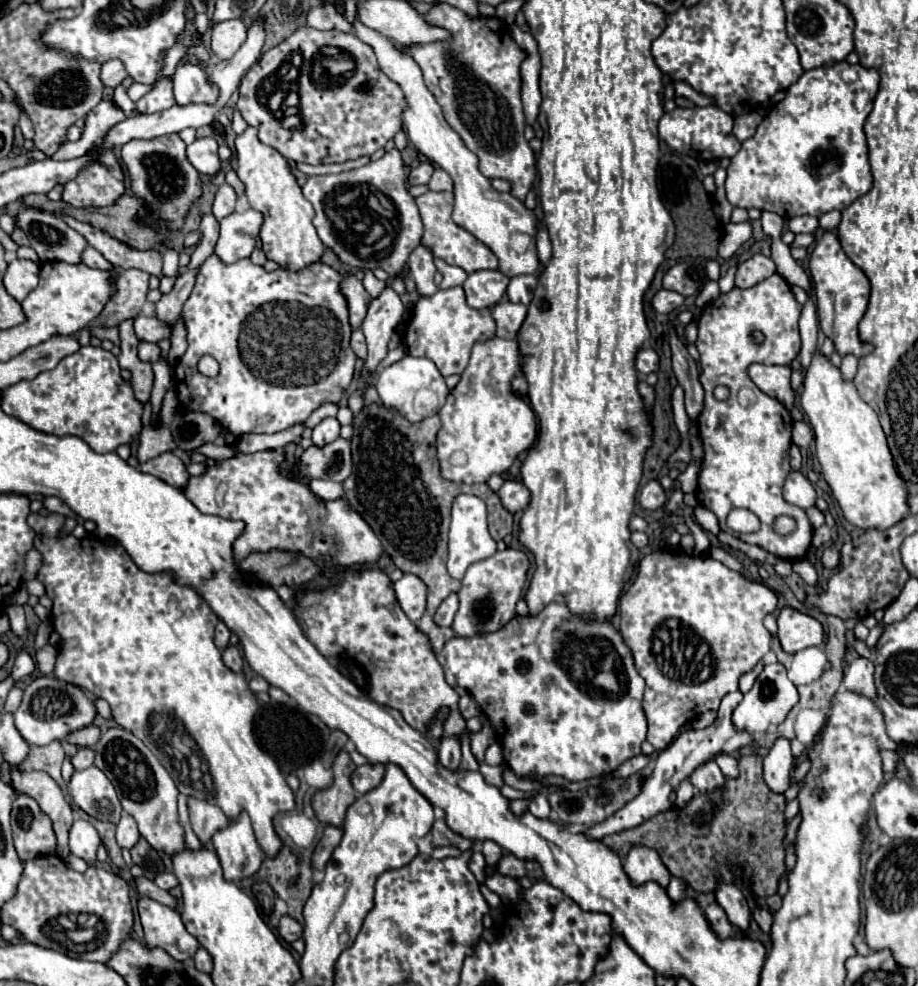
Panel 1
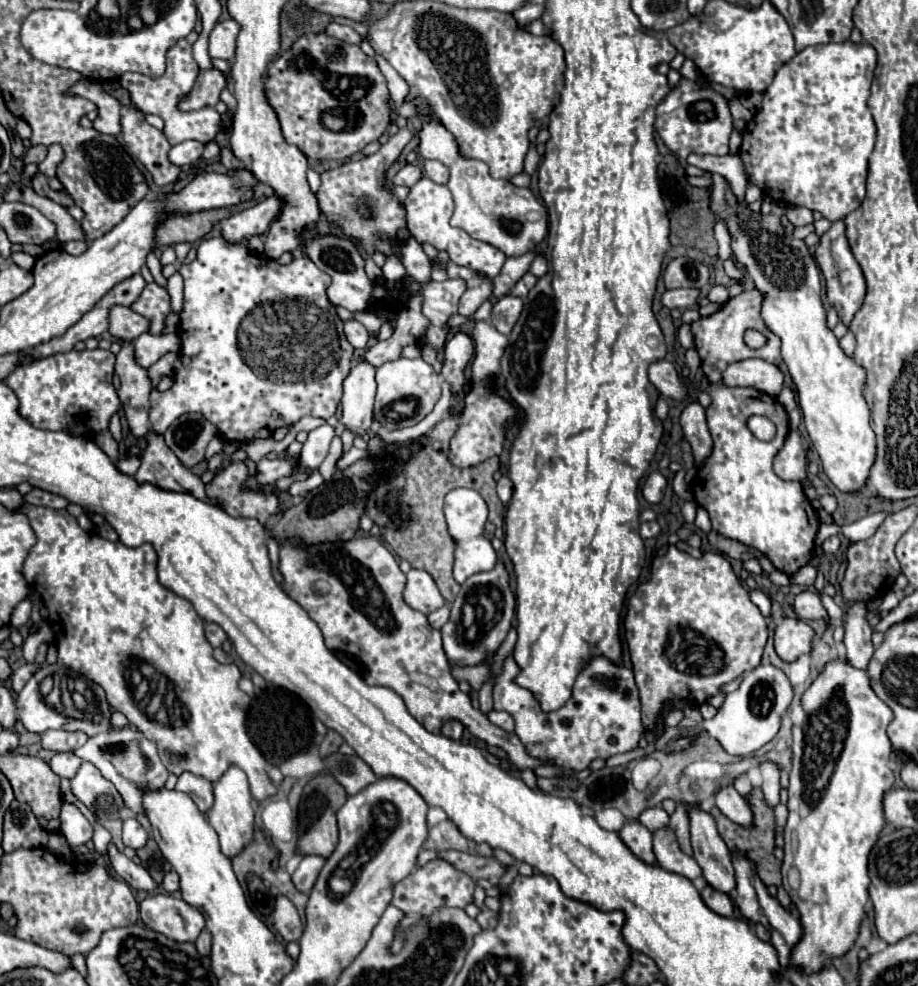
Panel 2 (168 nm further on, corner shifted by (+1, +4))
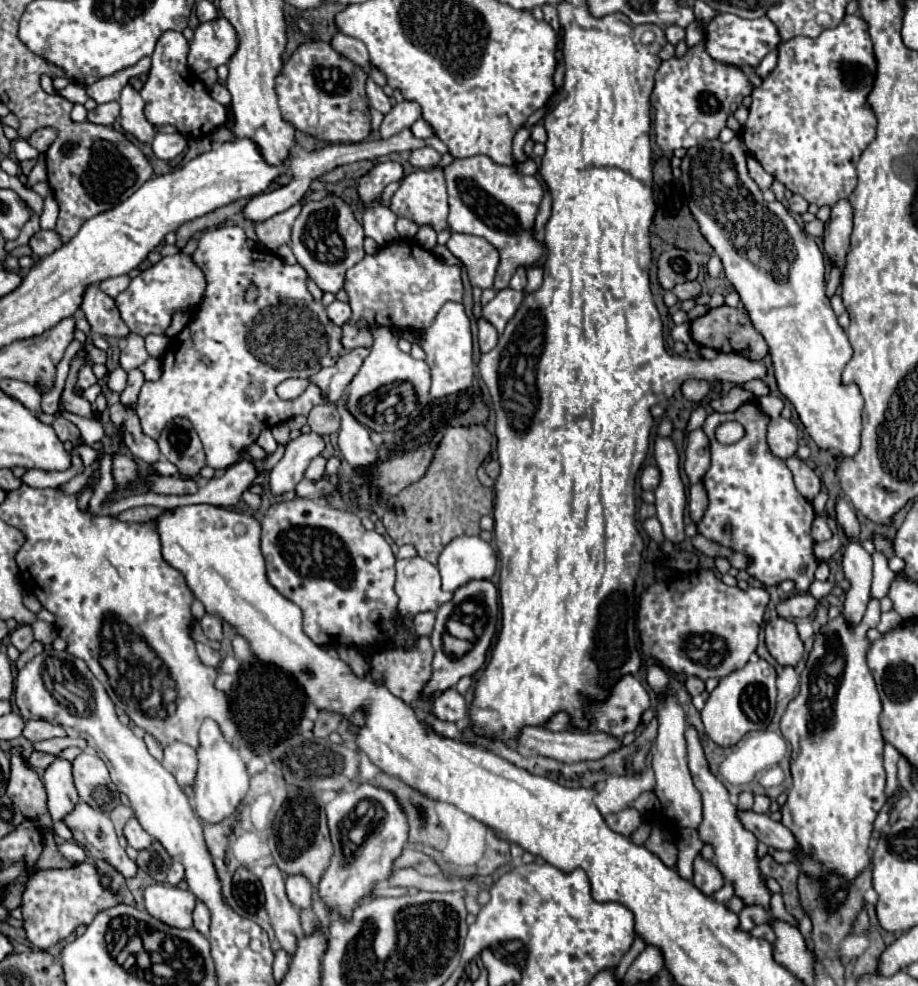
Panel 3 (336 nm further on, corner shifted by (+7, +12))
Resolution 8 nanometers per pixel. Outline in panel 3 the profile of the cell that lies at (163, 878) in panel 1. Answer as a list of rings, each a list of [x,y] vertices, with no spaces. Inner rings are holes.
[[[172,863],[172,867],[170,867],[170,871],[168,871],[168,883],[170,885],[180,885],[184,881],[184,867],[182,867],[182,863]]]

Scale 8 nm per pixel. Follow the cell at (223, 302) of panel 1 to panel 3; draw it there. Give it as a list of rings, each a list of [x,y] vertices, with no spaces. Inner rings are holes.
[[[222,225],[204,231],[198,241],[194,261],[200,265],[208,281],[204,299],[196,317],[176,337],[178,343],[172,343],[176,353],[164,355],[162,377],[158,381],[144,381],[136,415],[140,419],[142,433],[152,439],[158,439],[170,419],[190,419],[204,443],[206,463],[216,471],[224,471],[240,459],[238,451],[246,451],[258,439],[264,427],[272,427],[296,415],[308,415],[312,407],[324,403],[324,397],[314,383],[310,383],[306,391],[292,401],[282,401],[274,391],[276,385],[292,377],[310,379],[322,367],[334,365],[346,353],[346,349],[340,343],[342,329],[328,319],[326,307],[320,301],[314,301],[314,297],[308,293],[306,269],[298,263],[284,265],[284,261],[270,251],[248,249],[246,235],[238,225]],[[246,285],[258,285],[260,289],[260,297],[254,303],[244,299]]]

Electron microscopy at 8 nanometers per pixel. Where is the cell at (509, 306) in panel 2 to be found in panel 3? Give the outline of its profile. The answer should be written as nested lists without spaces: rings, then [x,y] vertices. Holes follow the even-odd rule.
[[[510,287],[502,289],[496,293],[496,297],[484,305],[482,315],[488,323],[492,323],[496,327],[496,331],[502,335],[506,323],[514,317],[514,313],[518,311],[520,303],[522,303],[524,293],[522,291],[514,291]]]

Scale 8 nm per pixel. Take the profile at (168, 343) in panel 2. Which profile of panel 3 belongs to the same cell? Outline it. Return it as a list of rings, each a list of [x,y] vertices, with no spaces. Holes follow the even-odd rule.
[[[130,333],[130,335],[126,337],[126,347],[124,347],[122,353],[120,353],[120,367],[122,367],[124,371],[136,369],[136,367],[140,367],[148,357],[150,357],[150,355],[148,355],[148,351],[146,351],[146,347],[144,347],[144,339],[142,339],[140,335],[136,335],[136,333]]]

